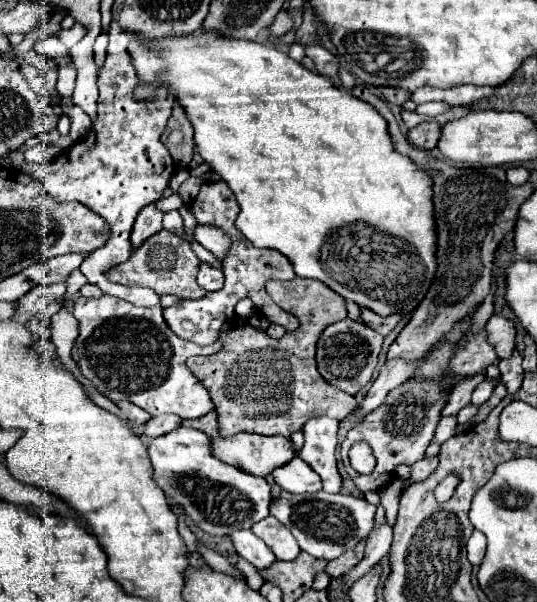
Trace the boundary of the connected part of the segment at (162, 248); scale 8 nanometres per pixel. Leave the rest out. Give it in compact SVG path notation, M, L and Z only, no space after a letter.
M161 230L151 238L147 238L139 248L135 248L127 262L109 268L105 276L115 284L145 286L155 290L157 294L175 294L179 298L203 298L203 294L207 292L199 288L195 282L197 266L199 266L199 258L191 250L191 244L185 242L181 236L177 236L175 232Z

